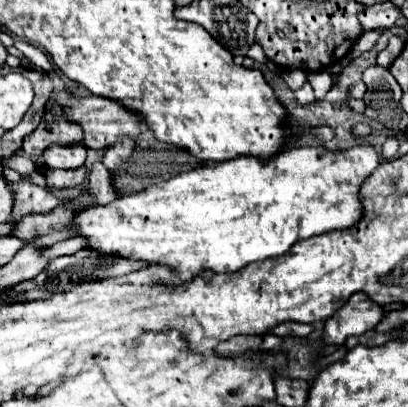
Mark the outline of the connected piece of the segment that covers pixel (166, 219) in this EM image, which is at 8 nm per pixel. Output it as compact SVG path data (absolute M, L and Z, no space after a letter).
M355 145L349 151L339 151L333 153L325 147L295 147L295 149L287 149L279 155L275 155L273 159L269 159L267 163L261 163L255 157L237 157L231 161L223 161L217 165L209 165L209 167L197 167L191 169L187 173L175 175L167 181L159 181L153 183L149 187L145 187L143 191L125 195L125 197L117 197L115 201L107 203L107 205L95 205L95 207L87 207L81 213L77 213L71 223L69 223L69 231L73 231L75 235L83 237L87 241L85 249L95 251L95 253L107 253L107 255L121 255L125 259L131 261L145 261L147 265L165 265L171 271L179 273L179 279L183 283L189 283L193 277L197 277L201 271L213 271L213 273L235 273L239 269L243 269L245 265L253 263L253 261L263 261L263 259L271 259L271 257L279 257L283 253L287 253L291 249L293 243L301 241L301 239L309 239L313 235L321 235L321 233L329 233L329 231L337 231L337 229L347 229L351 225L355 225L355 221L361 219L363 209L359 203L359 187L375 171L379 165L379 153L371 147L371 145Z

